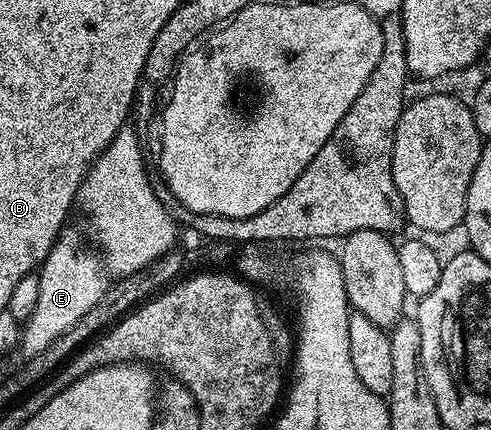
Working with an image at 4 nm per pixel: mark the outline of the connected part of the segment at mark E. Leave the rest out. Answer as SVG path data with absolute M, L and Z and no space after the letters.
M61 229L52 251L44 257L38 270L38 304L34 306L34 312L30 312L20 331L18 350L25 359L38 356L63 333L70 332L78 324L78 320L102 300L110 285L101 255L91 245L88 247L84 243L84 238L78 231L68 229Z

